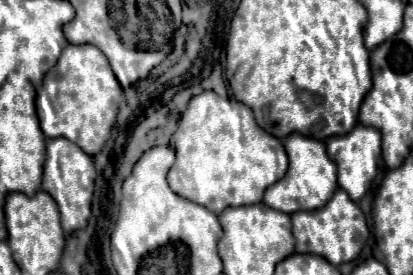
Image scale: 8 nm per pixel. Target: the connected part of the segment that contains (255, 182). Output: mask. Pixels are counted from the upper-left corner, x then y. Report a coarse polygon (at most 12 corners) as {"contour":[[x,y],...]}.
{"contour":[[202,92],[172,144],[172,192],[214,214],[288,170],[246,104]]}

